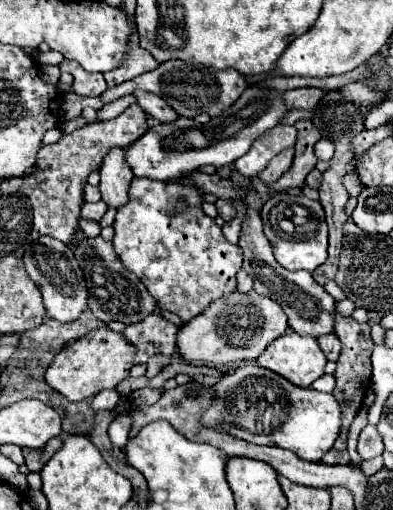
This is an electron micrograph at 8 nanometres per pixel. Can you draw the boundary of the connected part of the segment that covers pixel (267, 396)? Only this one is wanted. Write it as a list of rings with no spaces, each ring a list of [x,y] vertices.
[[[248,363],[220,377],[214,385],[214,401],[200,415],[200,423],[254,445],[288,449],[304,461],[320,461],[340,433],[340,417],[340,405],[332,393],[296,387],[274,371]]]

